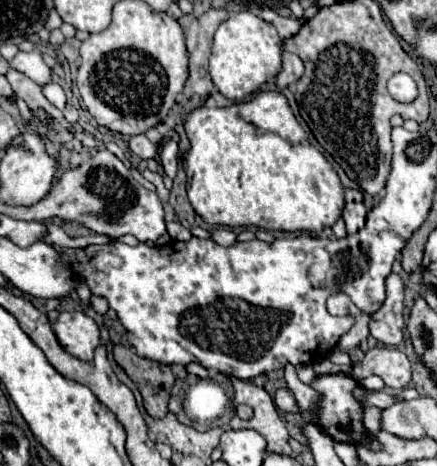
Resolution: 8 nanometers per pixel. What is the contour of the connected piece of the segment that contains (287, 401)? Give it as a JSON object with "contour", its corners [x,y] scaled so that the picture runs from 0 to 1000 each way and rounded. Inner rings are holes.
{"contour":[[[638,835],[634,839],[634,848],[629,848],[629,869],[638,873],[638,878],[648,878],[648,882],[684,882],[684,873],[680,873],[680,865],[675,865],[675,852],[670,852],[670,843],[661,839],[661,835]]]}

